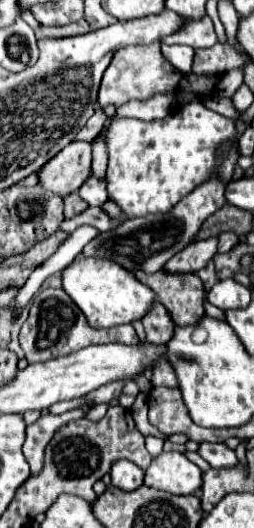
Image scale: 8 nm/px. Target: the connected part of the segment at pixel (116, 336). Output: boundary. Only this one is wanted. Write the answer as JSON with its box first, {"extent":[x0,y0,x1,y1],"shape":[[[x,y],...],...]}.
{"extent":[19,288,139,364],"shape":[[[47,288],[33,296],[31,312],[21,328],[19,342],[21,342],[21,348],[25,350],[27,362],[33,364],[33,362],[43,362],[49,358],[59,358],[59,356],[77,352],[85,346],[93,346],[93,344],[121,342],[121,344],[129,346],[133,342],[139,342],[139,338],[131,324],[129,326],[113,326],[109,330],[93,330],[93,326],[89,326],[85,314],[81,314],[81,310],[75,306],[75,302],[63,290]]]}

